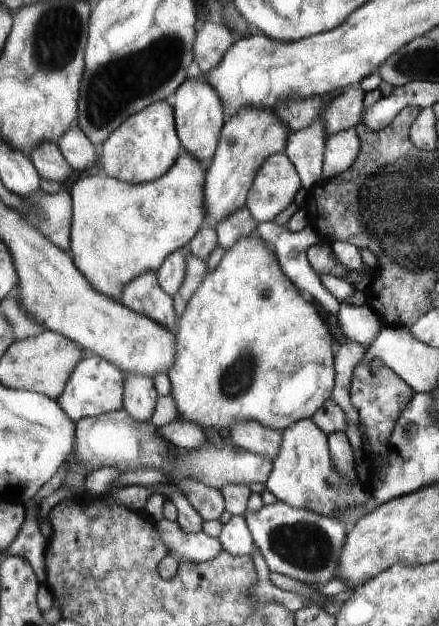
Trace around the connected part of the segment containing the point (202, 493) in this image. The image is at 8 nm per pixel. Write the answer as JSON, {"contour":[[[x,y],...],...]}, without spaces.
{"contour":[[[185,478],[179,486],[179,490],[188,499],[192,508],[206,520],[218,520],[225,510],[225,504],[221,492],[204,484],[198,479]]]}

